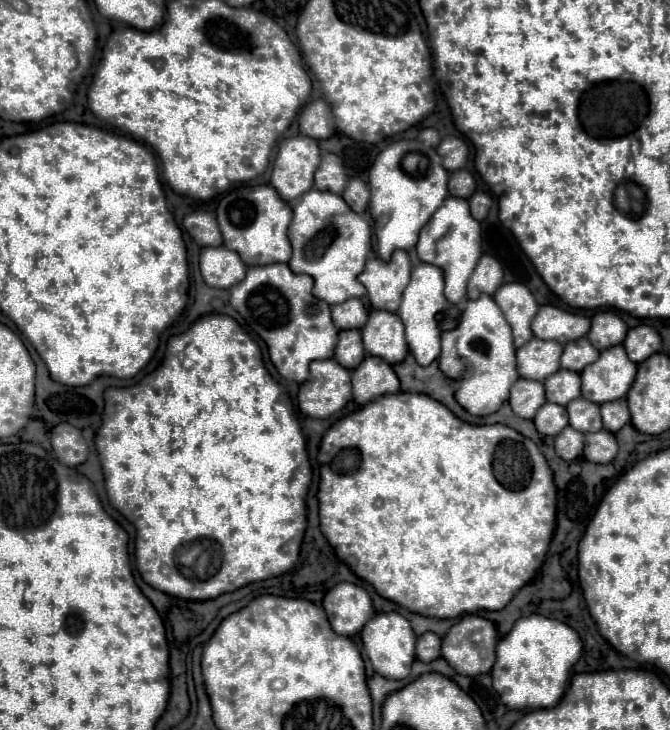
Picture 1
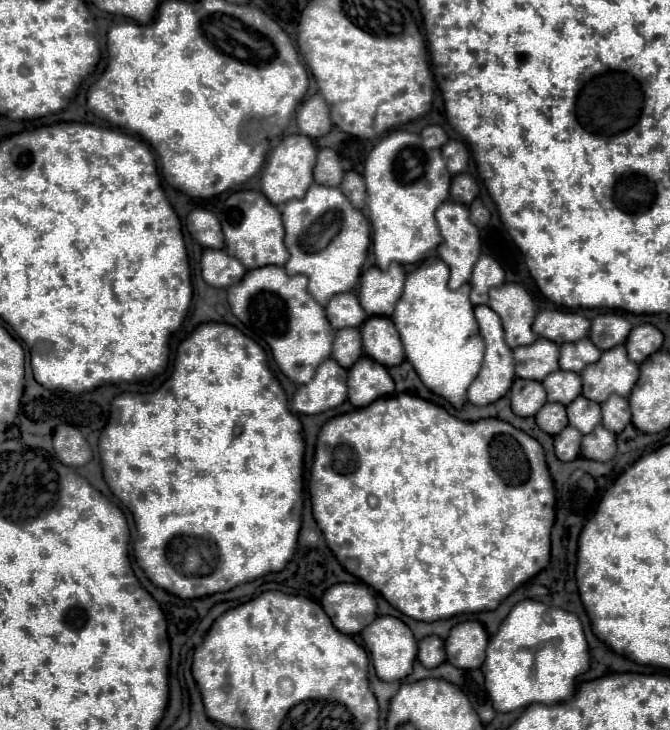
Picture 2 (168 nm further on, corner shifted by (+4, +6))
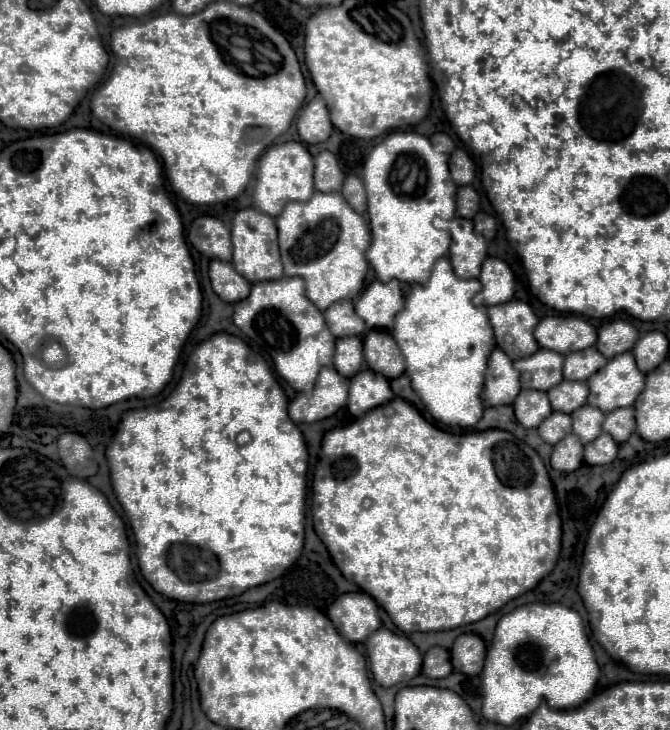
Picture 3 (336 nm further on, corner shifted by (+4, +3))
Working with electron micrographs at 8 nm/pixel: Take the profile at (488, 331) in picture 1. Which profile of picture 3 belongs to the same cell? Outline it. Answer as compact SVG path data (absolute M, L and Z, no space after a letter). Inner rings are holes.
M494 350L488 362L486 372L486 384L482 392L482 400L486 406L500 406L500 404L512 404L514 398L520 392L520 380L518 370L512 366L512 360L502 354L502 350Z

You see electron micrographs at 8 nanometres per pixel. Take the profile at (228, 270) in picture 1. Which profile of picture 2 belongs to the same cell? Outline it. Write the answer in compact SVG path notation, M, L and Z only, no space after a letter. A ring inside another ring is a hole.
M204 249L200 267L204 281L212 287L230 287L246 273L244 265L224 249Z

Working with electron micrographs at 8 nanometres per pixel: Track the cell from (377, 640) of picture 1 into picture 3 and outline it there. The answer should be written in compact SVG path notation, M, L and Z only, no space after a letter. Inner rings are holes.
M380 628L368 638L366 650L370 672L374 680L384 688L404 680L410 682L422 670L422 654L418 648L408 638L398 636L388 628Z

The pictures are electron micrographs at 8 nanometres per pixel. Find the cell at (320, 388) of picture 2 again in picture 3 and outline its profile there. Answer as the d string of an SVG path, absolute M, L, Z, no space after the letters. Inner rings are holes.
M322 368L314 388L290 402L290 418L296 424L324 420L346 406L346 394L348 378L342 378L334 368Z

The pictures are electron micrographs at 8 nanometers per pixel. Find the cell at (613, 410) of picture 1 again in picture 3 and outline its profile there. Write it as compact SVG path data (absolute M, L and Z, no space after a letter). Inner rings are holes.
M622 408L622 410L614 410L610 414L606 414L604 420L604 432L608 432L614 442L622 444L630 438L630 434L634 432L634 410L632 408Z

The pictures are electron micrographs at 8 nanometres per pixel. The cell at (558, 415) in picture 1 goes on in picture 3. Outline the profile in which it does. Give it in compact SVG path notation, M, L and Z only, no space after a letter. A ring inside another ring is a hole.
M552 412L550 418L546 418L542 426L538 426L540 438L548 444L556 444L570 432L572 432L572 418L570 414L562 414L562 412Z

